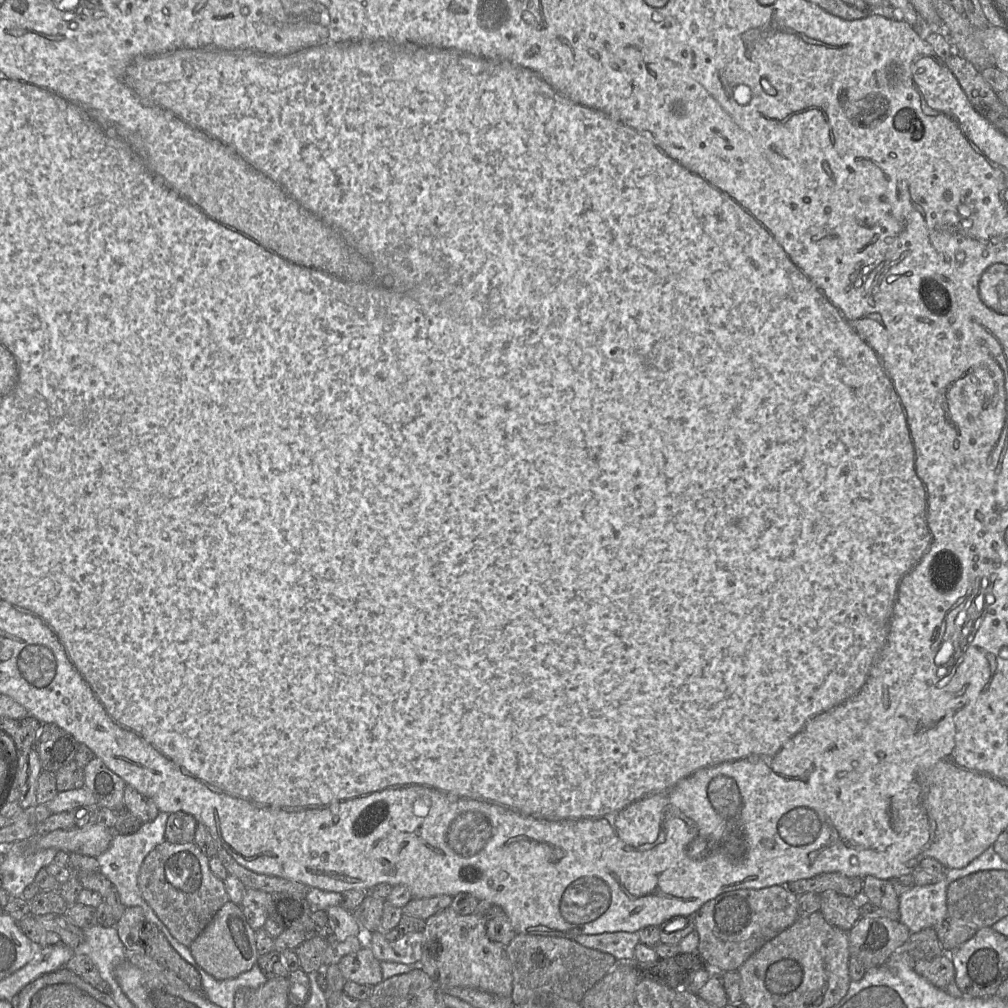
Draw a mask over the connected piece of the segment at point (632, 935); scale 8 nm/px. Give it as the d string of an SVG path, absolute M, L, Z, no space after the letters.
M606 932L581 934L572 938L579 944L613 955L618 962L634 962L635 946L640 942L637 932Z

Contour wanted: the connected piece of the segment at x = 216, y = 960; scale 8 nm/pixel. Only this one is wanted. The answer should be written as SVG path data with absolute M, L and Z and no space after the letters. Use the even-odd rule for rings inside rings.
M230 900L214 915L189 950L196 963L218 980L232 979L249 971L258 961L255 931L250 927L240 905Z

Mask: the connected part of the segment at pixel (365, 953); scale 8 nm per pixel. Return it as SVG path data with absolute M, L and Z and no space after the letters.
M364 939L363 946L358 952L344 956L336 964L338 964L346 981L376 986L384 980L381 962L375 958L371 948L365 943Z

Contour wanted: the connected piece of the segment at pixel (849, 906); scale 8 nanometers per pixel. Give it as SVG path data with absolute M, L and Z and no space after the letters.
M836 892L821 894L819 911L829 924L846 932L849 932L861 918L860 901Z

